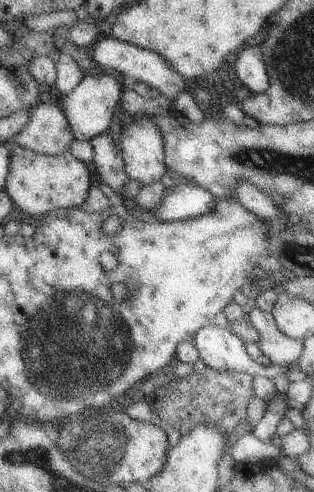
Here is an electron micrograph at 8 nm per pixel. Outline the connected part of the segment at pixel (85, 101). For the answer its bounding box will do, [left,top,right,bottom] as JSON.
[63,71,129,141]

